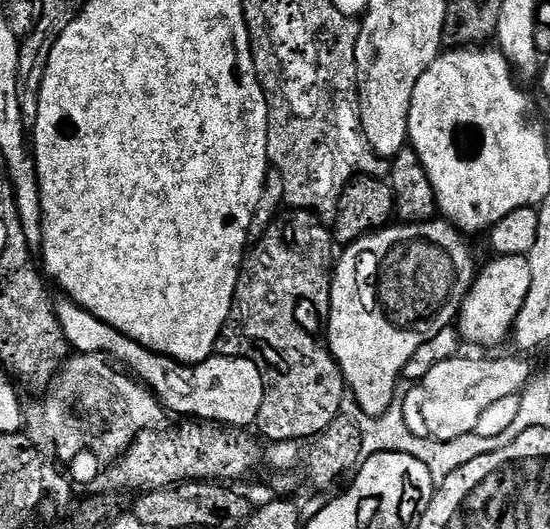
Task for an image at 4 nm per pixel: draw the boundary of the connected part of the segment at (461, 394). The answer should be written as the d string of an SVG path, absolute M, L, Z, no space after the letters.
M462 358L440 361L409 388L403 401L403 417L416 437L448 442L477 432L484 409L504 401L504 397L521 396L532 376L532 368L522 359Z

